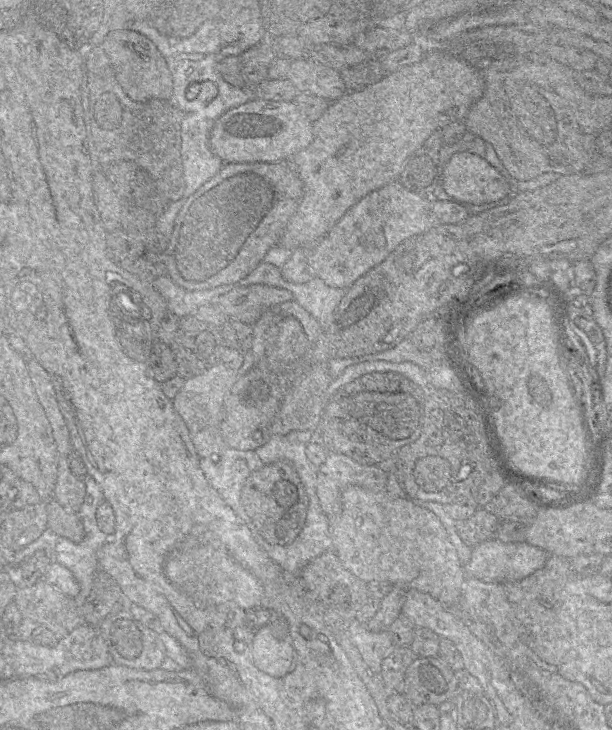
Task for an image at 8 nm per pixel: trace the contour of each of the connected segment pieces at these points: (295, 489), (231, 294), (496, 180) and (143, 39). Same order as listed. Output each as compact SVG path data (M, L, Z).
M287 461L267 464L252 472L242 487L240 501L259 534L270 544L292 543L304 526L308 497L296 470Z
M263 284L234 285L229 292L219 296L217 305L228 318L253 325L266 309L292 299L292 293L286 289Z
M470 152L455 153L444 165L441 186L453 201L462 205L498 202L510 194L508 181L485 159Z
M115 30L100 46L109 58L119 85L133 101L170 99L173 91L171 72L156 45L146 36L130 30Z

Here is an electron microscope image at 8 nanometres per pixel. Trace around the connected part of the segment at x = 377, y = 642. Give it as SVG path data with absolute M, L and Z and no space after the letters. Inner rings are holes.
M358 619L346 623L345 632L367 666L380 675L382 660L395 646L389 632L369 631Z

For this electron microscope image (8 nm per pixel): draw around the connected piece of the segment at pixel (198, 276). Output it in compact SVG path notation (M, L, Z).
M290 160L274 163L225 163L185 202L179 211L165 251L167 275L186 291L234 285L262 262L267 251L278 244L303 196L303 182Z

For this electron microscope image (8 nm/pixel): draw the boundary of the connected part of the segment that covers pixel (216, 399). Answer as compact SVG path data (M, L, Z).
M219 362L206 372L185 380L182 388L172 400L175 411L188 428L191 441L199 457L217 455L228 447L221 435L220 423L223 418L224 398L238 377L236 371Z

